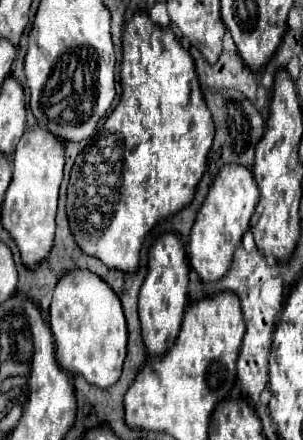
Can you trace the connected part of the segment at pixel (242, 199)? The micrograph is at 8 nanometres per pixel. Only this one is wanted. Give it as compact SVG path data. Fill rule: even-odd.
M225 164L225 168L221 168L221 172L213 178L189 234L189 262L203 282L219 280L229 270L233 252L249 228L257 200L259 188L249 168L239 164Z

